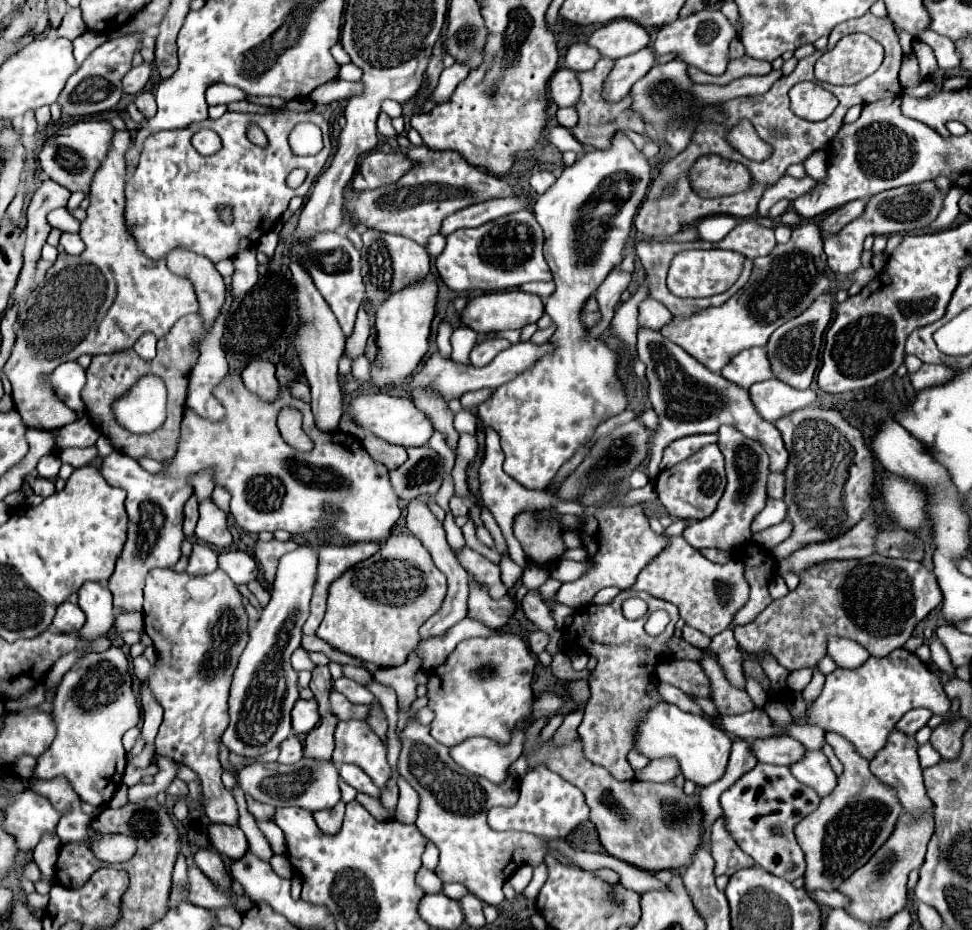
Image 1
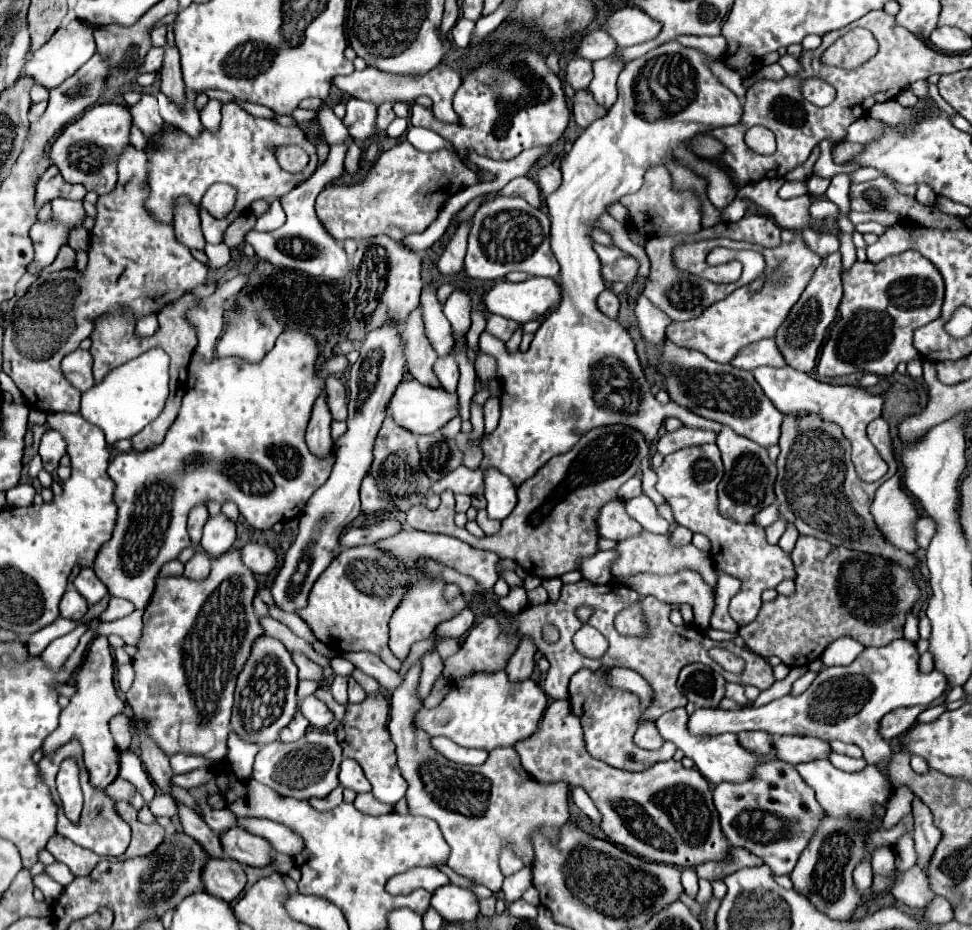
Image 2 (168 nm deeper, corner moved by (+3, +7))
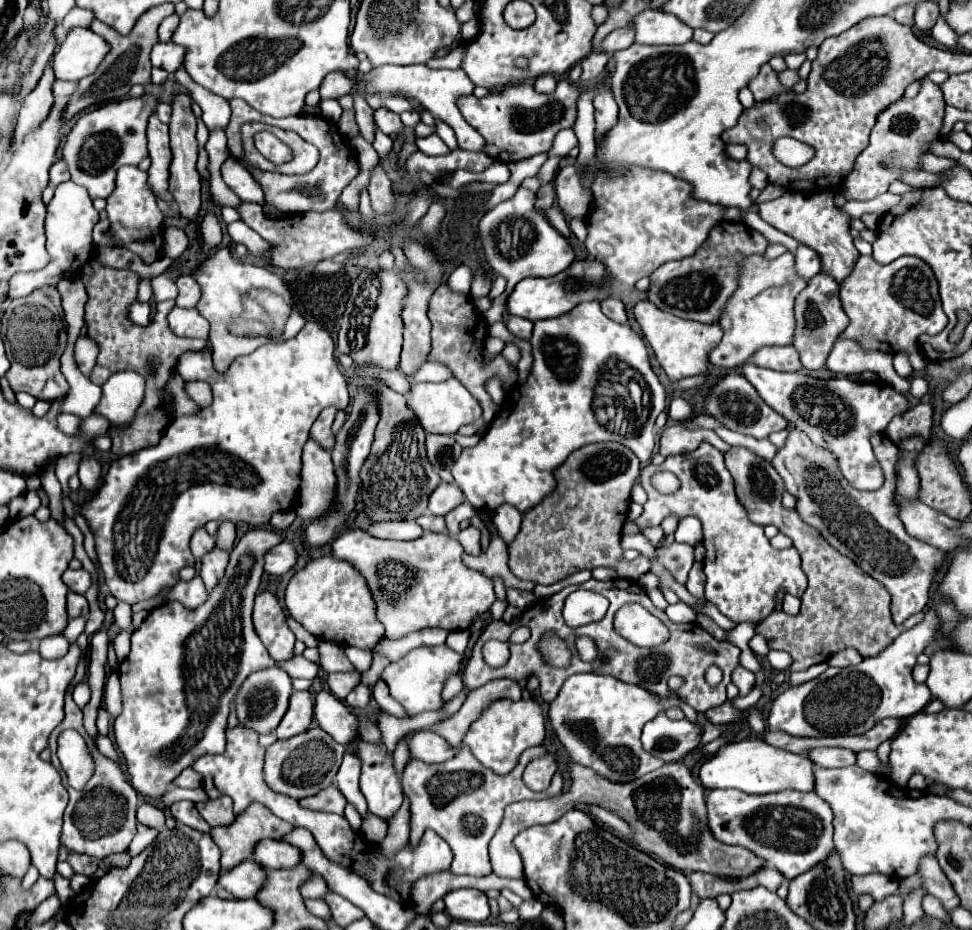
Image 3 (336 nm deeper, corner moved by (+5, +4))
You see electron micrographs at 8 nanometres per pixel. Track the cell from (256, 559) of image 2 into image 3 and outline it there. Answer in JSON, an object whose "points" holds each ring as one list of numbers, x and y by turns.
{"points":[[282,541,278,547,266,553,264,571,268,571,270,575,284,575,296,565,296,561,298,561,296,547,290,541]]}

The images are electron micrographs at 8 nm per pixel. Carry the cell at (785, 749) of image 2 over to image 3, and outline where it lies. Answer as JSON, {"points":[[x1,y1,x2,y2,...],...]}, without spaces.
{"points":[[818,747,808,751,808,757,818,767,850,767,856,763,856,753,848,749,836,749,836,747]]}

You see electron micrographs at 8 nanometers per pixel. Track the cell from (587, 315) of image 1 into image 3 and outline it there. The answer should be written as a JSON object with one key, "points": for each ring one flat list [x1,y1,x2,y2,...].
{"points":[[610,297,602,303,602,313,618,323,626,323,628,317,626,317,626,309,624,309,624,303,618,299,618,297]]}

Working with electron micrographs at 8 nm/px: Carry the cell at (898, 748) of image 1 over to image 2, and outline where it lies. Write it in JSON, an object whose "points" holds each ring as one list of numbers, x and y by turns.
{"points":[[914,796,914,800,912,800,912,816,914,816,912,838,914,838,914,844,916,844,916,852,918,852,916,864,926,868,928,860,932,858,936,844,940,842,940,830,932,824,930,808,918,796]]}

